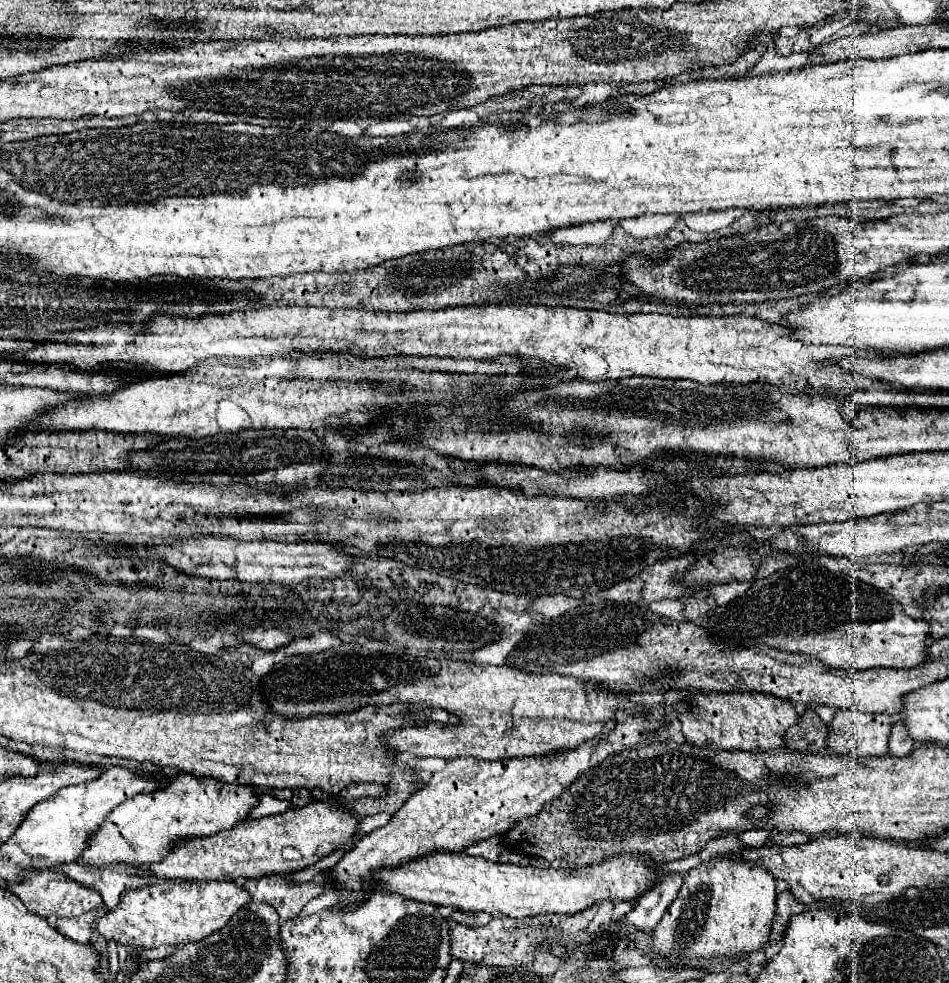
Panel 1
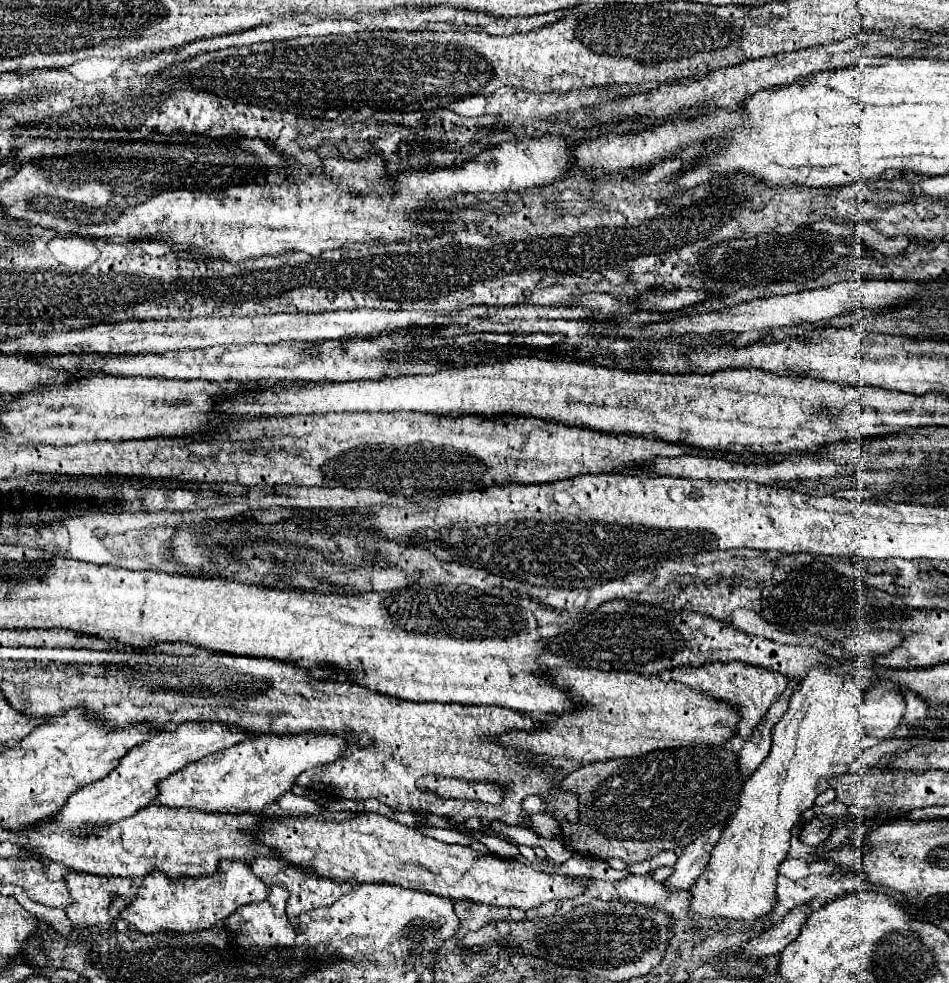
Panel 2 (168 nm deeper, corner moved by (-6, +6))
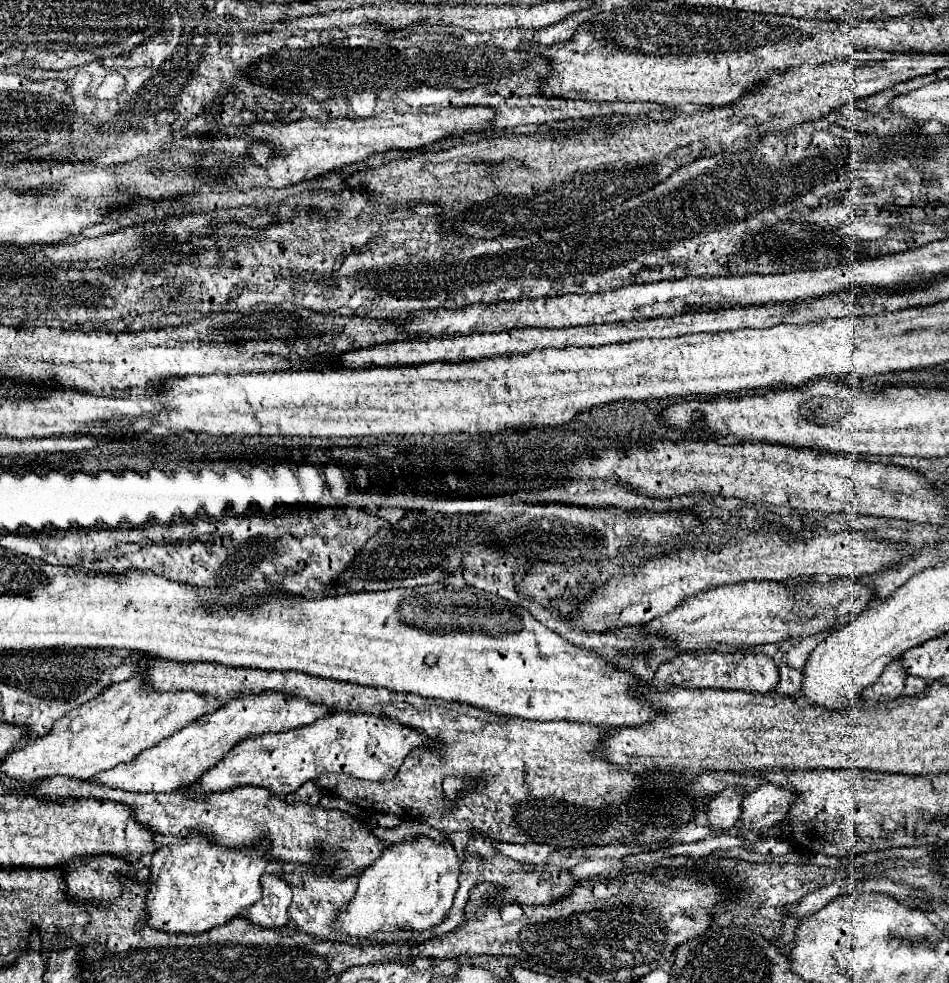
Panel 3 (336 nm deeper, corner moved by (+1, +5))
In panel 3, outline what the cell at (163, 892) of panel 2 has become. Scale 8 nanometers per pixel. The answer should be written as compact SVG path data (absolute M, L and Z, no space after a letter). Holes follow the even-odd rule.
M192 831L186 837L178 839L176 843L156 849L152 853L152 863L150 863L152 887L148 893L148 925L168 933L202 933L228 923L240 911L254 905L262 895L260 877L266 865L270 863L266 853L270 841L262 839L258 845L260 849L256 851L226 851L216 845L212 835L204 831Z

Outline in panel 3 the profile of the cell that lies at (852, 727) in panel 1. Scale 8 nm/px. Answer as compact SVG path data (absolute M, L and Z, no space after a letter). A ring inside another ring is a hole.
M892 661L884 673L880 675L880 679L876 683L872 683L870 687L864 689L862 697L864 699L872 699L872 701L888 701L888 699L898 699L904 691L904 681L906 681L906 671L902 667L902 661Z

